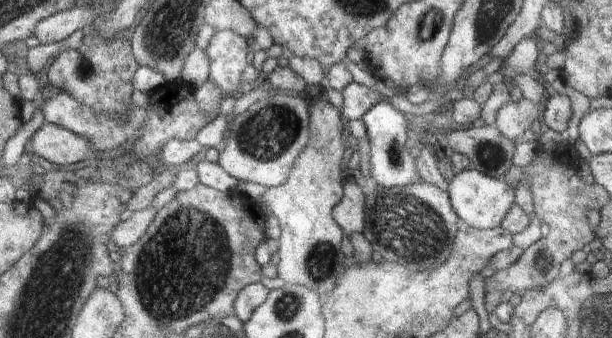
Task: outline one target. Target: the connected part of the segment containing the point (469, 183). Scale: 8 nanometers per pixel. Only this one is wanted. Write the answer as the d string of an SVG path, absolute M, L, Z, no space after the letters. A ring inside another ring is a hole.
M472 168L452 172L448 176L448 195L454 213L466 225L481 230L494 229L501 225L504 216L515 203L515 189L503 179L488 177Z

